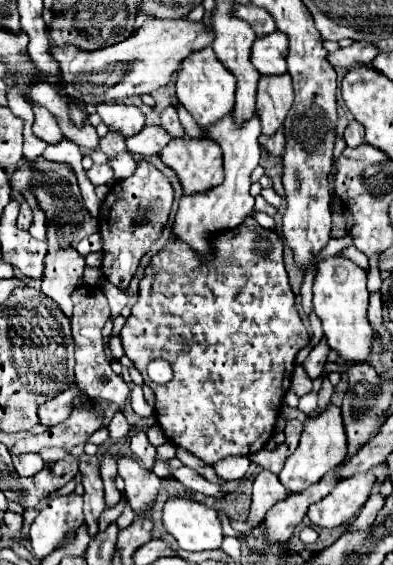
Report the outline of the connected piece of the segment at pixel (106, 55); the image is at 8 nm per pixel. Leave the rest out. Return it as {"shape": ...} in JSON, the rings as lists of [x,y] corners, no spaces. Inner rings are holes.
{"shape":[[[155,18],[155,20],[145,22],[145,26],[139,28],[131,38],[127,38],[115,46],[99,48],[93,52],[85,52],[85,50],[73,48],[73,46],[49,46],[49,54],[59,64],[59,78],[55,82],[59,82],[63,86],[63,94],[69,98],[81,100],[85,104],[99,104],[99,102],[121,102],[131,96],[151,94],[153,90],[169,84],[171,76],[177,72],[177,66],[181,64],[181,60],[185,60],[185,56],[189,56],[195,50],[207,48],[211,44],[213,44],[213,32],[205,30],[203,22],[191,22],[185,18],[183,20],[157,20]]]}

